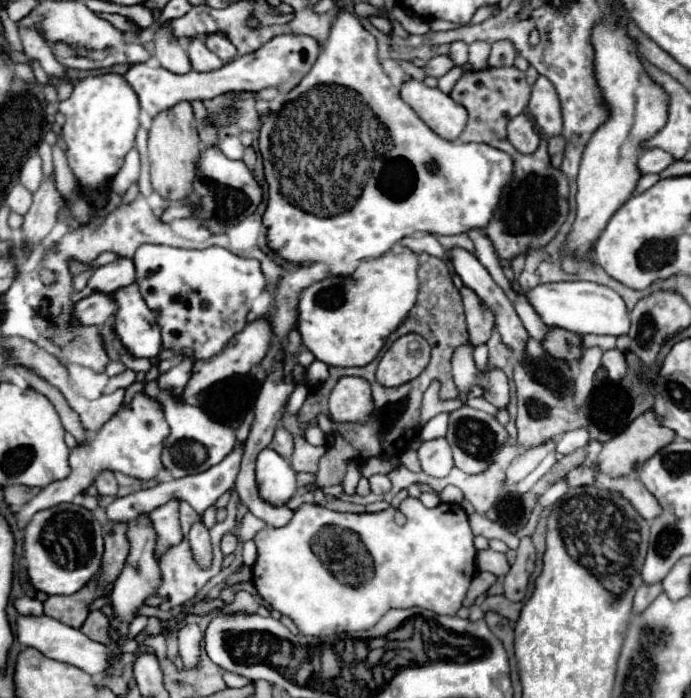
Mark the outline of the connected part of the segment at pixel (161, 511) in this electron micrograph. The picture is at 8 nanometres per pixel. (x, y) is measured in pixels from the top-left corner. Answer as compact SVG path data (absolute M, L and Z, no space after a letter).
M170 500L168 504L156 508L148 514L148 520L156 532L156 548L154 548L156 560L160 560L168 548L180 544L180 540L182 540L176 504L178 504L178 500Z

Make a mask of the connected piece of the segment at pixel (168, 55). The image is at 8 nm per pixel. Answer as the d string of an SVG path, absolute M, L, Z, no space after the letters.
M160 24L156 28L154 56L162 68L166 68L174 74L188 74L192 70L188 54L182 50L178 40L172 36L172 30L168 24Z

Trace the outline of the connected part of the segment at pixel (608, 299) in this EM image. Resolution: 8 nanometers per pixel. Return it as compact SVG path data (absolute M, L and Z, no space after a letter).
M556 282L556 284L542 284L526 292L528 300L542 316L548 326L566 328L580 336L584 334L610 334L610 336L624 336L630 330L630 316L624 300L606 286L596 282Z

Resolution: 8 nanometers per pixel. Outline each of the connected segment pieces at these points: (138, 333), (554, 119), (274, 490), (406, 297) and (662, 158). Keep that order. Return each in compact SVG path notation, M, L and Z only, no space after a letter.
M136 284L120 288L116 292L116 300L116 336L132 356L156 358L162 348L158 312L146 306Z
M544 76L536 80L532 86L532 96L528 104L530 114L534 116L536 124L540 126L544 136L558 136L560 134L560 100L552 82Z
M264 448L256 460L256 484L260 498L272 506L284 506L296 492L296 472L288 460Z
M402 250L396 254L384 254L374 260L362 262L350 276L328 276L322 282L306 288L298 300L298 320L296 326L302 334L302 344L312 350L312 354L326 362L328 366L366 366L382 350L390 334L394 334L408 318L412 306L418 298L418 254L412 250Z
M648 148L642 152L640 160L638 160L638 168L642 174L650 174L650 172L662 172L664 168L668 168L674 162L674 156L662 148Z

